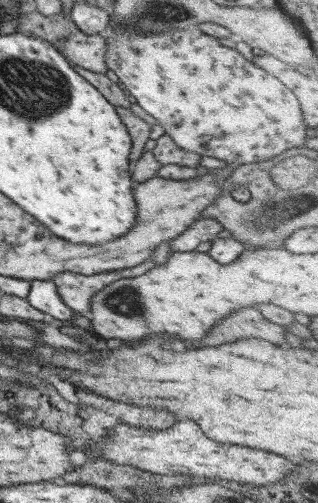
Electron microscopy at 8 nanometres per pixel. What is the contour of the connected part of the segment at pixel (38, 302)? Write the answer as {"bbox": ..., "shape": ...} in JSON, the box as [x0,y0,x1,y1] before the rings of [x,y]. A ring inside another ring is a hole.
{"bbox":[27,279,73,322],"shape":[[[51,279],[31,281],[27,299],[34,308],[51,314],[56,320],[69,322],[73,319],[73,310],[59,297]]]}

